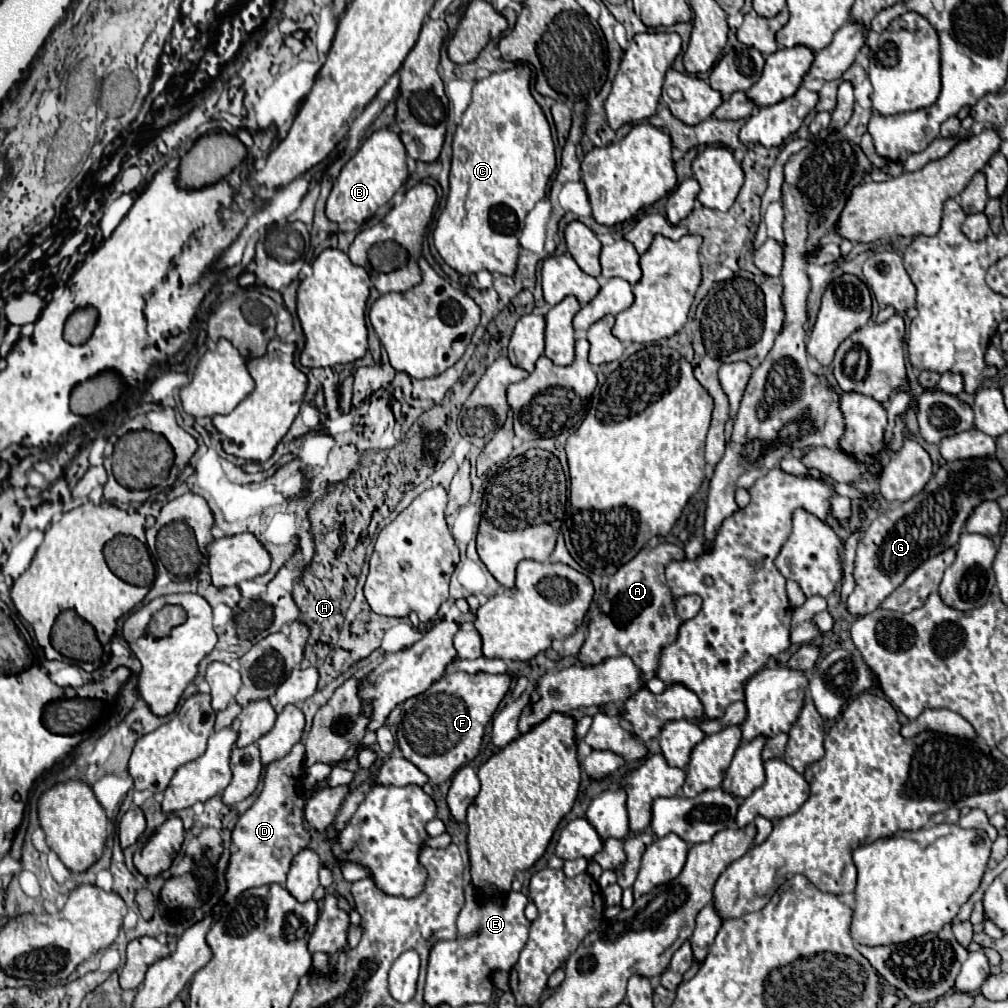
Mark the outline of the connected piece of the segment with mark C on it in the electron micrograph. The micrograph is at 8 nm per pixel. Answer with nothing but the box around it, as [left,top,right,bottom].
[433,64,557,276]

